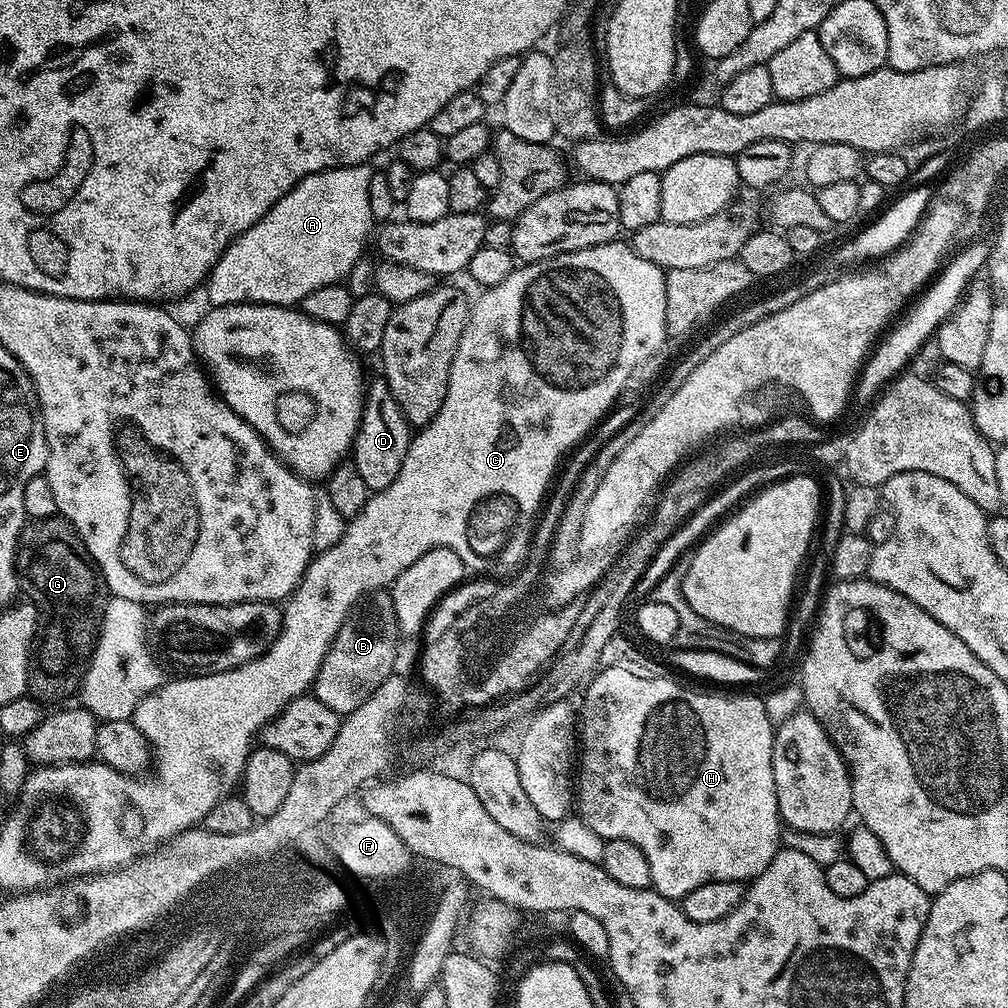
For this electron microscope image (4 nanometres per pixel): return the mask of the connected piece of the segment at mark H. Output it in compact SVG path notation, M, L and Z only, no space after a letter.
M600 668L587 681L586 687L583 689L584 701L578 704L578 787L574 792L574 800L578 805L578 816L584 820L585 826L601 836L604 841L612 839L625 839L632 842L634 846L638 846L642 850L642 854L646 856L646 860L650 866L650 878L652 879L651 887L656 889L658 894L662 894L667 900L681 901L686 894L690 894L690 890L698 890L698 886L706 886L706 882L730 882L738 880L741 882L751 882L756 879L758 874L762 874L762 870L766 870L766 866L770 866L770 862L774 858L774 854L779 852L781 845L782 821L780 811L778 810L778 798L774 790L774 770L772 769L772 737L774 735L774 722L769 719L766 714L766 706L763 699L756 696L711 696L708 692L695 692L692 688L683 688L680 684L675 684L672 680L667 680L667 675L659 676L640 675L632 673L630 670L622 668Z

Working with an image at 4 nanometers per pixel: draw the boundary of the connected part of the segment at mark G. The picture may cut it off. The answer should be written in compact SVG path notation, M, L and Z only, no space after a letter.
M59 514L50 518L42 518L41 520L28 520L24 529L20 531L20 542L16 545L16 574L19 583L22 585L27 599L36 608L36 612L40 616L40 627L38 629L38 647L33 651L30 657L30 675L28 677L28 692L32 699L41 702L47 700L64 700L67 696L75 697L79 693L80 686L84 682L84 675L88 672L88 664L92 661L92 650L96 643L98 629L100 626L100 617L102 615L102 599L100 600L100 588L102 592L102 577L100 569L96 567L96 561L92 559L92 555L86 550L86 546L82 542L82 538L76 532L76 527L66 519L65 516Z

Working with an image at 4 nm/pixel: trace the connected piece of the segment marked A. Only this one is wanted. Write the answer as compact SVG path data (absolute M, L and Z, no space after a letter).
M371 163L355 164L315 172L302 178L302 182L295 184L261 220L250 226L250 230L228 243L228 249L206 277L207 303L214 308L231 304L296 306L313 290L341 283L365 255L364 243L367 240L369 243L374 232L374 221L370 214L370 178L373 171Z

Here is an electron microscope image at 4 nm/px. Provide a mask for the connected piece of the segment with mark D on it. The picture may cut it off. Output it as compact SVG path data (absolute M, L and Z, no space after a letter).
M382 378L369 383L364 397L364 409L360 415L360 425L352 443L351 463L355 464L362 482L366 482L369 493L381 492L398 478L402 462L406 462L406 450L410 439L410 425L402 414L390 386Z

